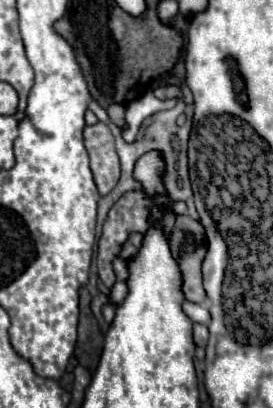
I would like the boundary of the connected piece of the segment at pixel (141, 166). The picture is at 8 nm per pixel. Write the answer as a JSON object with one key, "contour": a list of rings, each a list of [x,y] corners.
{"contour":[[[148,152],[148,154],[144,154],[144,156],[136,162],[134,176],[136,176],[136,180],[142,182],[142,188],[144,188],[148,194],[164,192],[162,182],[160,182],[162,168],[164,168],[164,162],[162,162],[162,158],[160,158],[158,152]]]}

